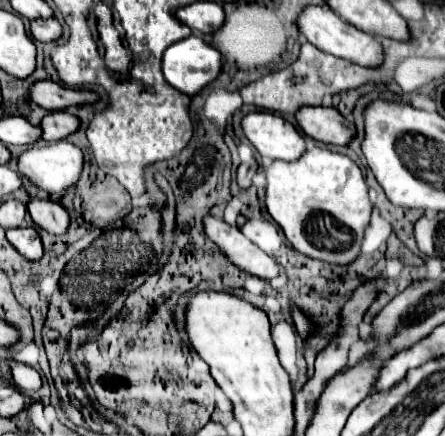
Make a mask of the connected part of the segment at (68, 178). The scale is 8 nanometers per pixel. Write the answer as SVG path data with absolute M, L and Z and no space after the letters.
M66 139L50 145L36 143L18 157L18 173L36 187L58 193L76 183L82 163L82 151Z

